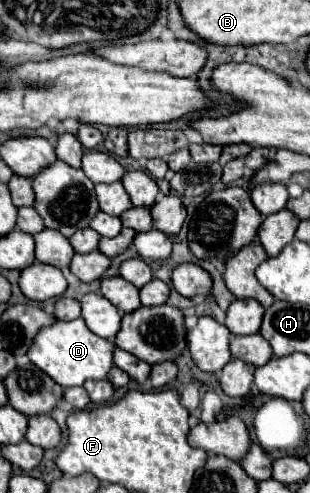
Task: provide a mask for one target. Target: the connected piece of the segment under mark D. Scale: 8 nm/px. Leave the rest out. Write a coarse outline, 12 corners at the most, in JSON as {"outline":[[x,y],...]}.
{"outline":[[83,318],[39,330],[27,356],[63,388],[105,378],[115,344]]}

